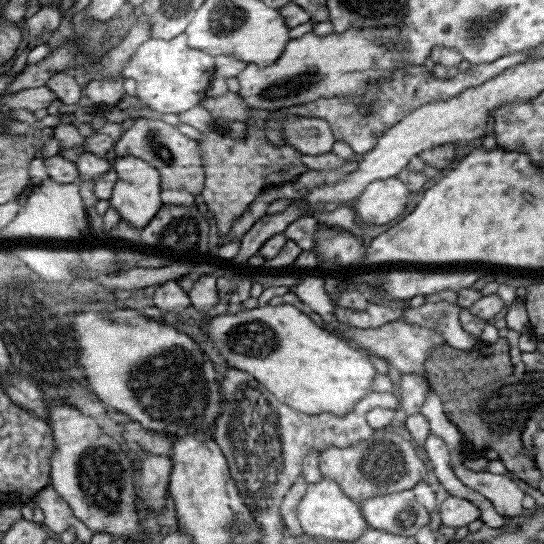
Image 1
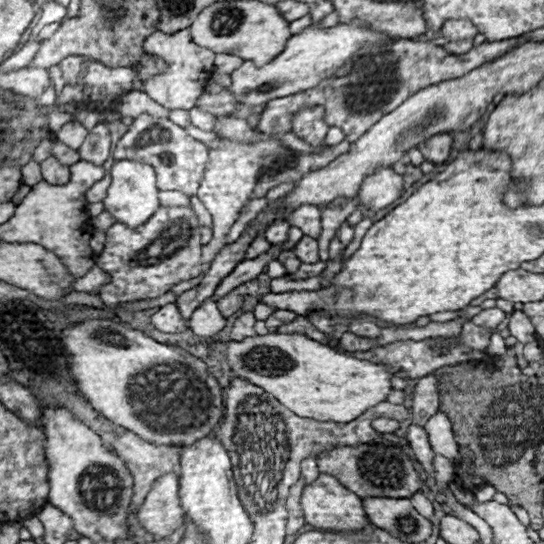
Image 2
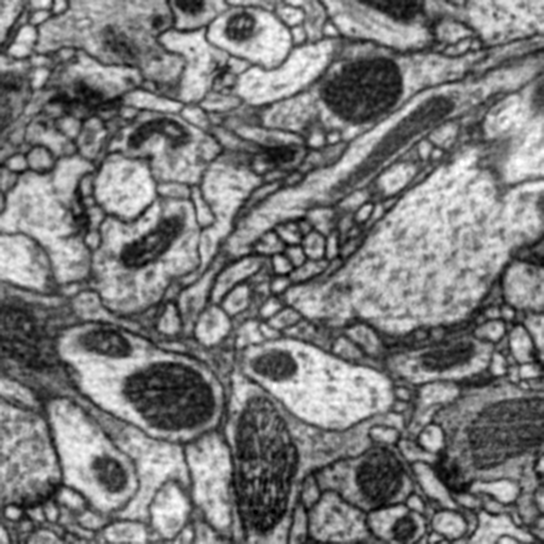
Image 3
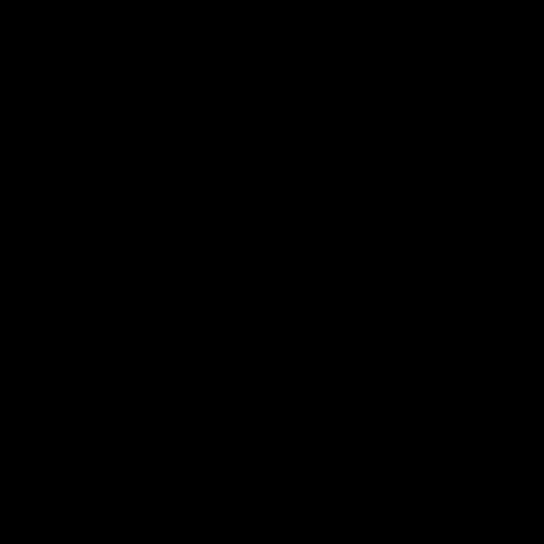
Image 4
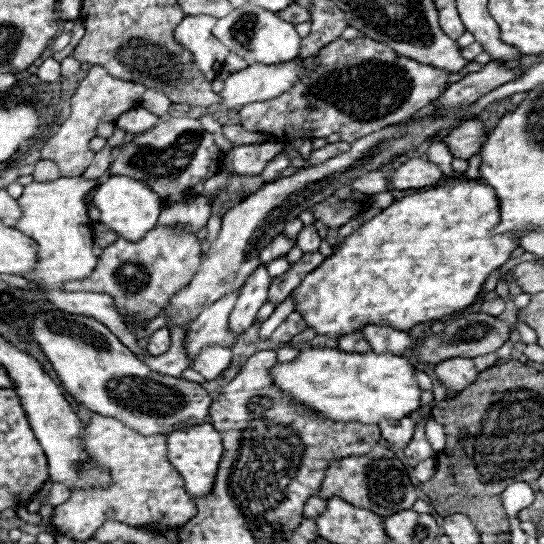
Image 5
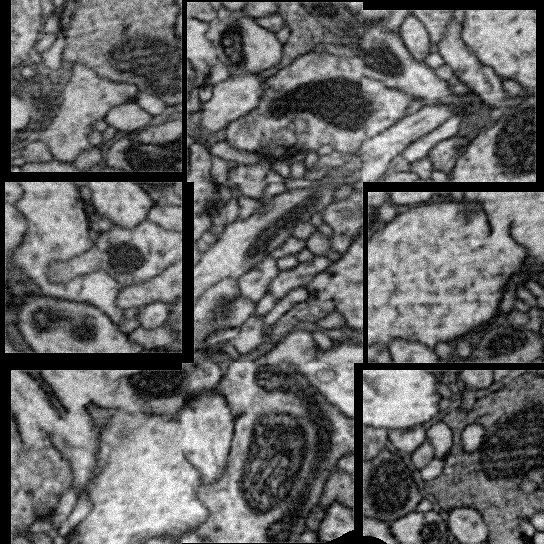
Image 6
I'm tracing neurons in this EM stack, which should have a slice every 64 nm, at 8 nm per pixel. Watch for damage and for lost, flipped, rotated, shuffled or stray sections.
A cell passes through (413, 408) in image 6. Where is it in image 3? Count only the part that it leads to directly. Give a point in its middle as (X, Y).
(319, 389)

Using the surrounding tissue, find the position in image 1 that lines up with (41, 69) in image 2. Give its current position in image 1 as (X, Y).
(33, 88)

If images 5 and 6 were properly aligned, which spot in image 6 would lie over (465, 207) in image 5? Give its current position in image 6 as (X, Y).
(458, 219)

